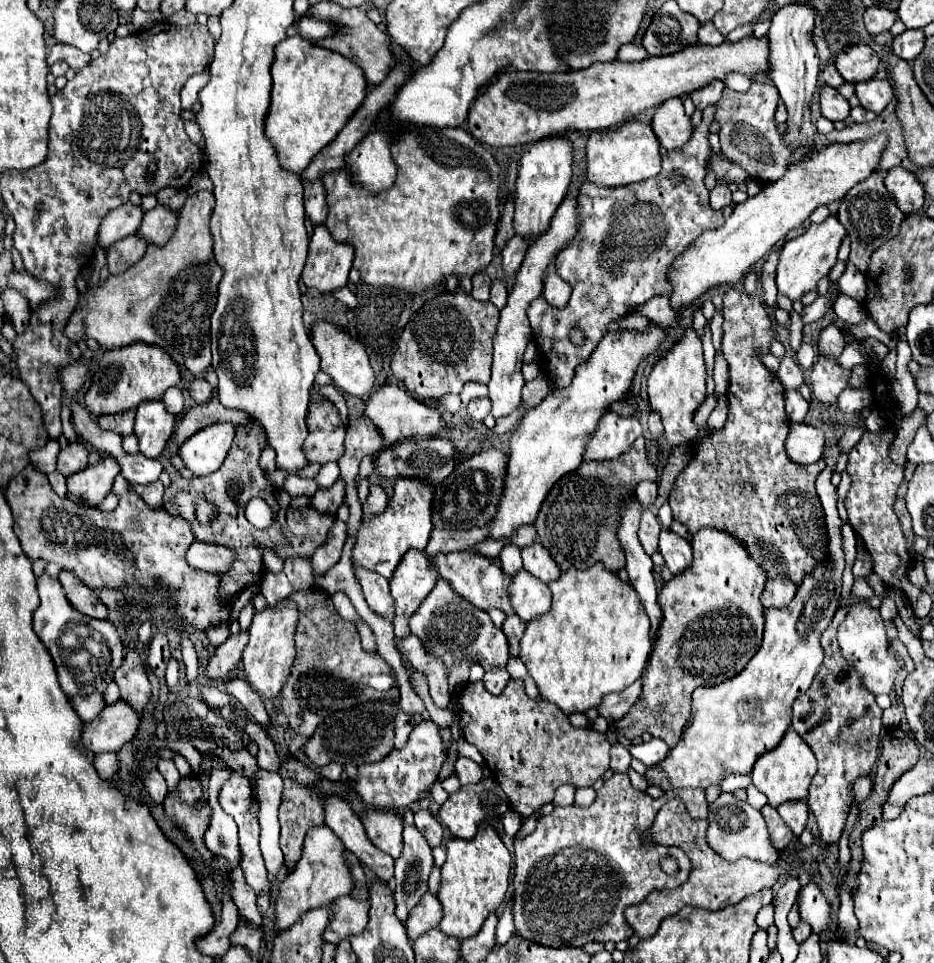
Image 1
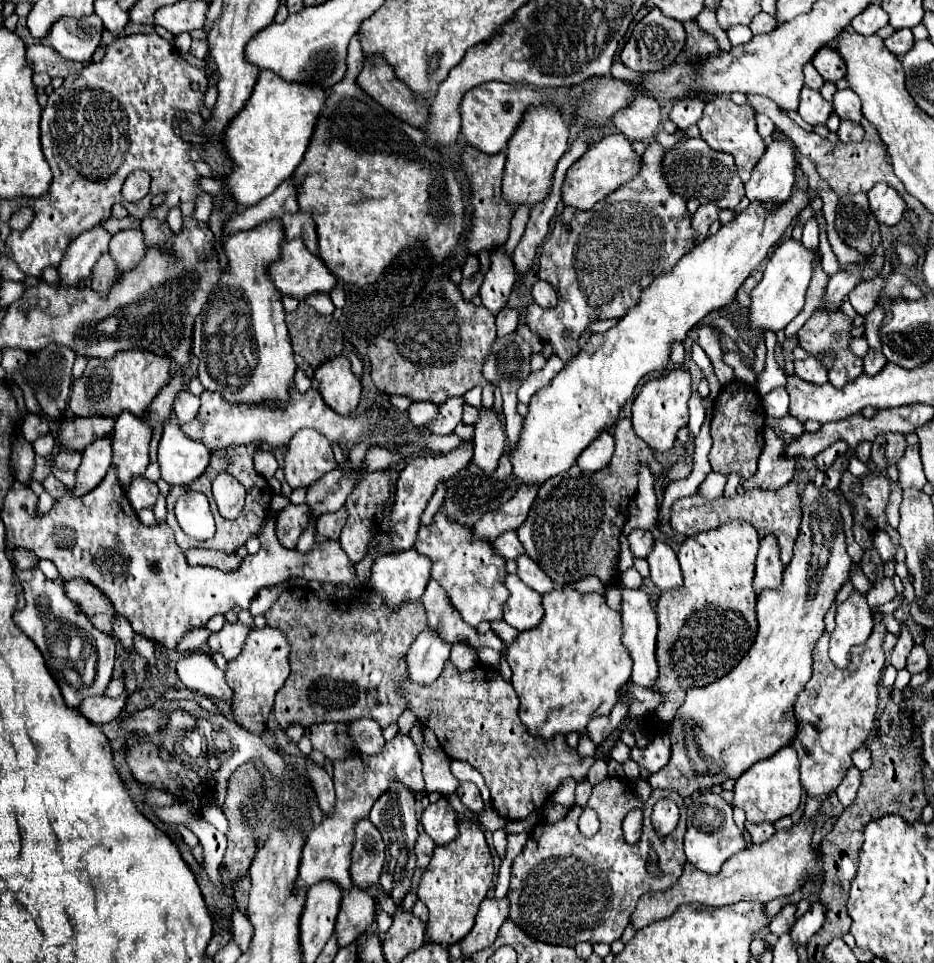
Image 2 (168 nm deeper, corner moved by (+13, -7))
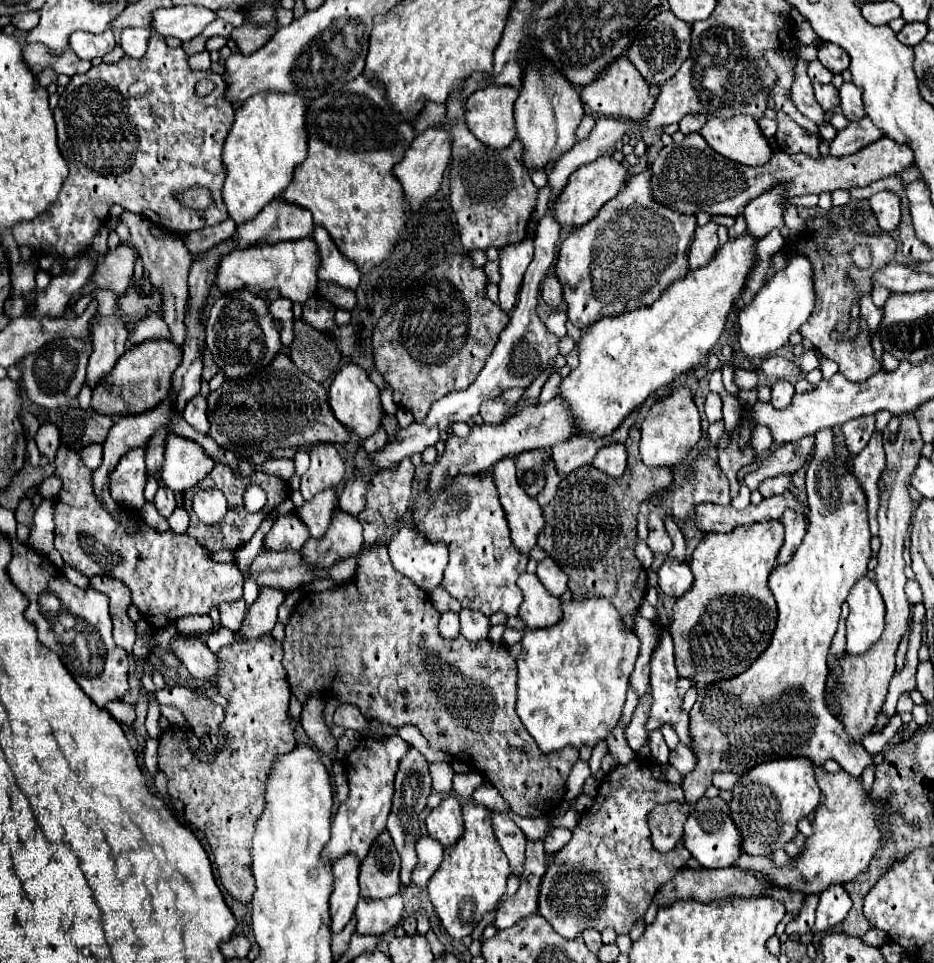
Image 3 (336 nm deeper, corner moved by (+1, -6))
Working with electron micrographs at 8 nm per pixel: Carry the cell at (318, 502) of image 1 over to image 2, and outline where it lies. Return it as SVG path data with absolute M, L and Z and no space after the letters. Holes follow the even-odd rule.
M289 504L287 508L283 508L277 516L277 530L275 530L279 542L285 548L293 548L303 530L307 528L307 524L311 524L311 520L313 516L307 504Z

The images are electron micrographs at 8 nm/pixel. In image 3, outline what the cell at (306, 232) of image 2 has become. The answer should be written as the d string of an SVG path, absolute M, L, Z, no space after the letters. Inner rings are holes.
M315 227L313 241L317 243L319 253L321 253L321 267L317 271L317 277L329 283L337 283L347 289L357 289L359 279L361 279L359 269L355 267L355 263L347 261L339 253L339 249L335 247L335 243L331 241L329 233L323 227Z

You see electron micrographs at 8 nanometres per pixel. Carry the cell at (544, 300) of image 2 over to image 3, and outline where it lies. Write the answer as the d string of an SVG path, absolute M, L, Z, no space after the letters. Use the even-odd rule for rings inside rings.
M545 277L541 283L541 295L549 307L557 307L563 301L563 289L557 277Z

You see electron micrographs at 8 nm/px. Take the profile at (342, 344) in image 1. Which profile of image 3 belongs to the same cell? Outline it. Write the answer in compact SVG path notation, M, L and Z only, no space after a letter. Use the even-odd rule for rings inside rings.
M349 363L335 375L331 389L329 389L329 405L331 405L331 411L335 413L337 421L361 439L371 437L381 427L383 407L379 401L379 387L373 381L369 381L367 373L359 365Z

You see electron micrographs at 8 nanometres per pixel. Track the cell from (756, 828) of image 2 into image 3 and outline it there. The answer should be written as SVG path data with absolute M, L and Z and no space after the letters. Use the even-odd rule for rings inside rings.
M797 833L797 837L795 837L791 843L785 845L785 853L787 853L791 859L799 857L799 853L801 853L801 849L803 849L803 843L805 843L805 837L803 837L801 833Z

